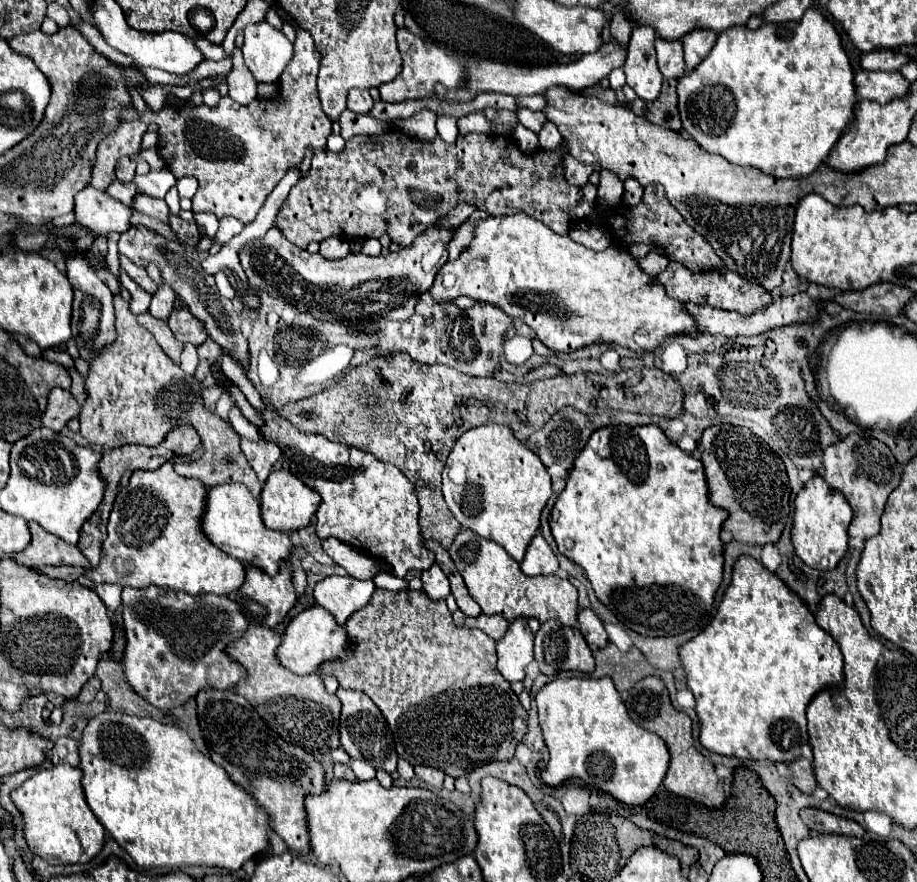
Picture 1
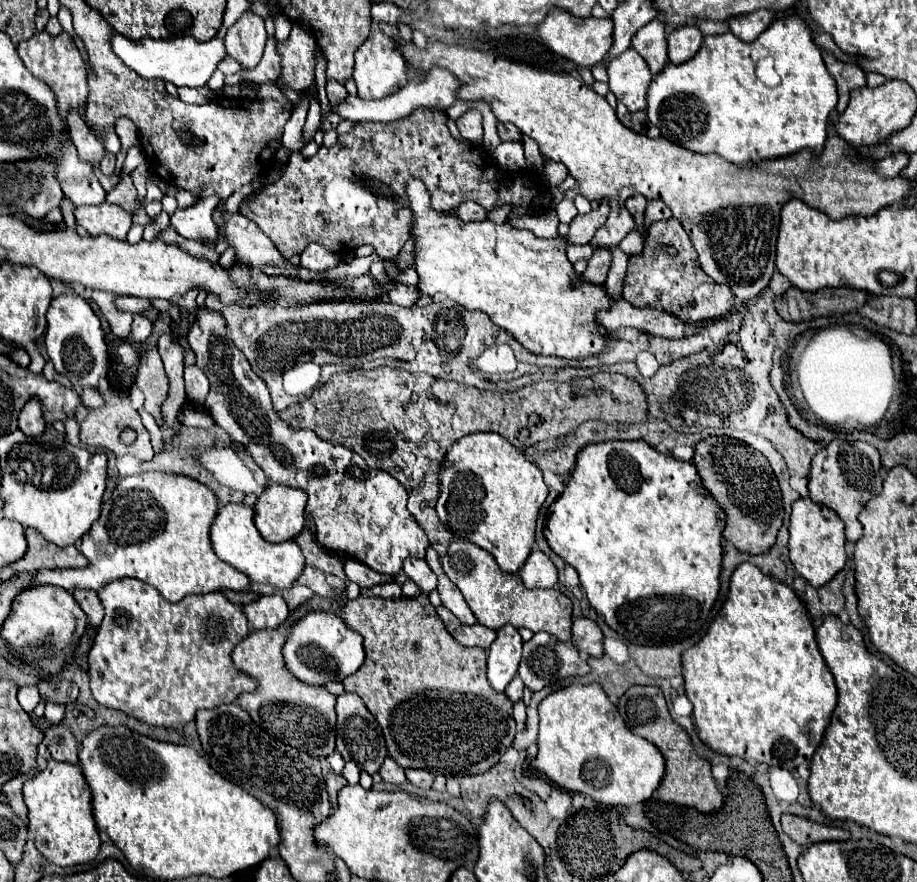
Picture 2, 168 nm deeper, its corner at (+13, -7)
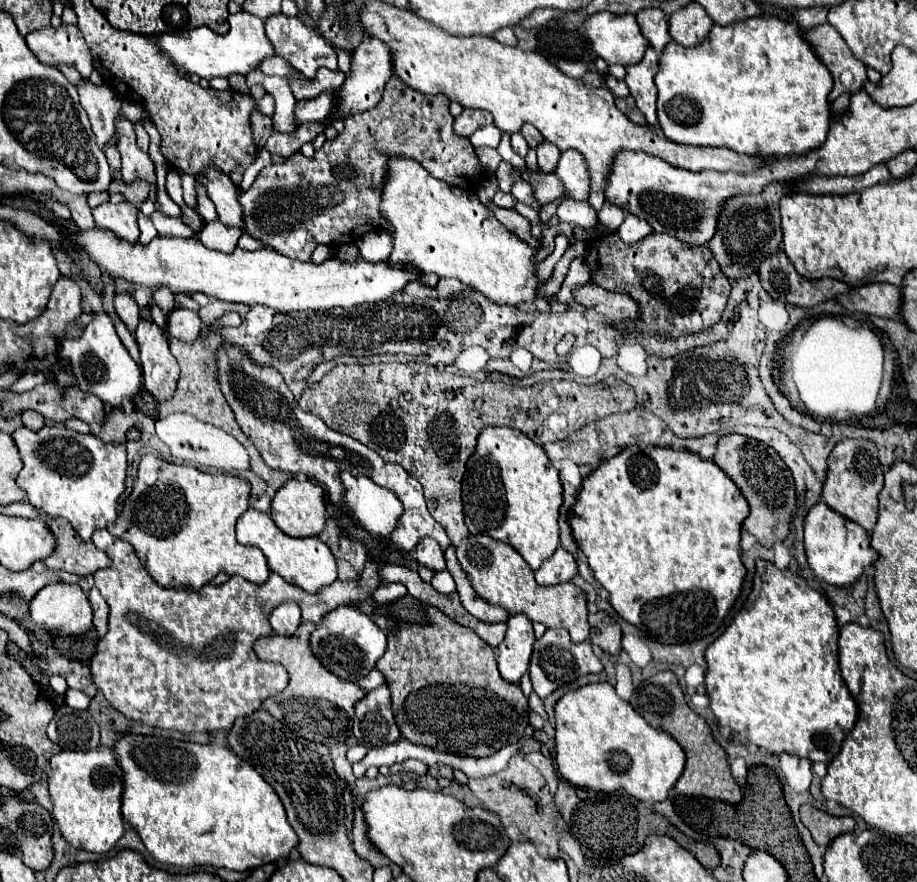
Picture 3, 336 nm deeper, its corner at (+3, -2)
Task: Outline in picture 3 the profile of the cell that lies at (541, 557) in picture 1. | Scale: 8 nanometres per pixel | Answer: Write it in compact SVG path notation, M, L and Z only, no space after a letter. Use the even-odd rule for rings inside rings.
M557 547L557 551L543 561L541 569L535 571L535 579L539 585L559 585L571 581L577 575L577 563L569 551Z

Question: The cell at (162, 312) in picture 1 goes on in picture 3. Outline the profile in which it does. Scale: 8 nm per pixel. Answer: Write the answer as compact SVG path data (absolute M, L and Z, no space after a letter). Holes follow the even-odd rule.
M141 321L135 331L143 365L143 387L157 401L171 399L179 381L179 363L169 351L169 339L163 335L163 329L159 329L153 321Z

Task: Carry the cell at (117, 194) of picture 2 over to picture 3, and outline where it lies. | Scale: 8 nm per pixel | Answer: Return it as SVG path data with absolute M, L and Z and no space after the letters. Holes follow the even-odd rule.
M119 113L119 123L115 123L115 133L119 135L117 147L119 147L119 153L123 159L123 167L121 167L123 181L129 183L129 179L139 177L139 179L145 179L156 185L153 161L149 159L149 155L145 151L139 151L139 147L135 143L133 123L129 119L125 119L121 113Z

